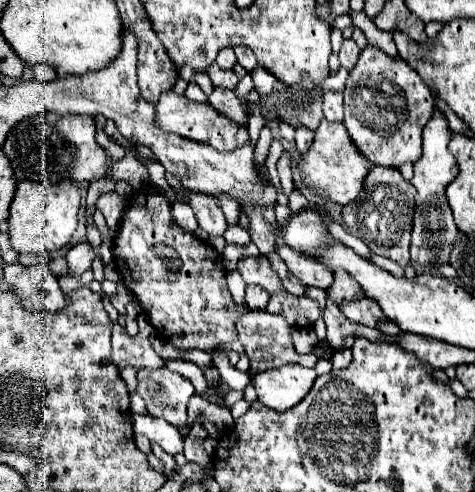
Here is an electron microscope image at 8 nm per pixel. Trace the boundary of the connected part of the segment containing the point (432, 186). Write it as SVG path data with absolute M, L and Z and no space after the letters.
M434 112L432 120L424 128L424 154L414 164L414 178L410 180L416 188L416 208L414 208L414 228L410 242L410 258L412 262L430 268L440 264L450 264L450 254L456 244L458 228L452 218L452 210L446 200L446 186L456 178L456 160L452 160L448 152L450 142L448 120L442 112Z

